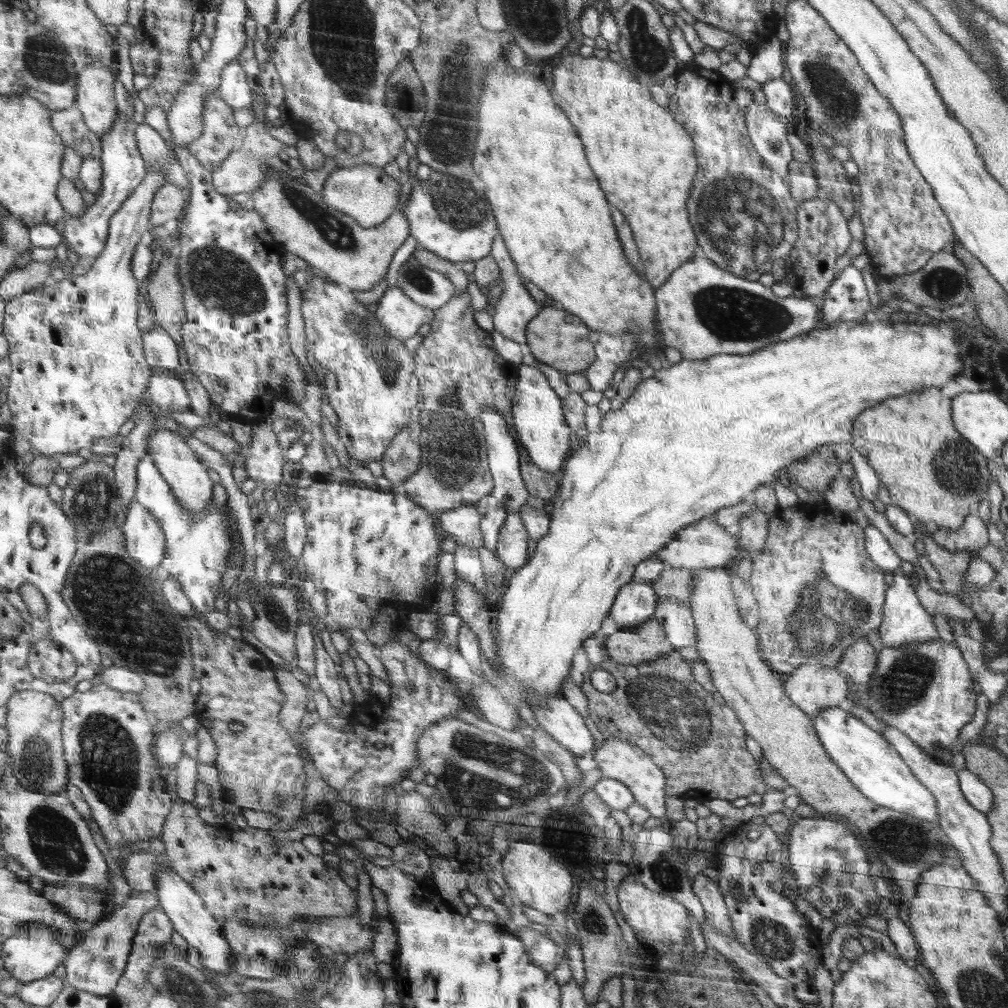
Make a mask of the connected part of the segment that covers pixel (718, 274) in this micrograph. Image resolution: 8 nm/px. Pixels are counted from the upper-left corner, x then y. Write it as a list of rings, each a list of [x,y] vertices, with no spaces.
[[[706,256],[695,257],[692,262],[678,267],[669,276],[668,282],[658,287],[657,305],[662,340],[666,346],[679,350],[686,360],[701,361],[721,354],[749,355],[768,347],[769,344],[778,344],[798,335],[806,335],[814,331],[818,324],[818,308],[812,298],[795,297],[793,294],[788,298],[776,298],[772,292],[766,292],[766,286],[762,286],[762,283],[736,276]]]

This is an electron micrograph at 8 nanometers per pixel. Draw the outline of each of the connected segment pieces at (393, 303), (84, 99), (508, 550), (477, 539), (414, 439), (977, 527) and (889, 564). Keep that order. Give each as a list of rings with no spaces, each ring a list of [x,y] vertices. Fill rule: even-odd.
[[[395,285],[388,287],[379,300],[377,315],[387,333],[404,342],[417,334],[422,324],[431,322],[435,311],[416,304]]]
[[[103,62],[89,64],[79,72],[78,104],[88,126],[104,140],[120,115],[116,93],[117,73]]]
[[[519,513],[508,514],[500,527],[496,554],[500,561],[514,572],[528,562],[528,531]]]
[[[467,505],[442,513],[438,525],[444,537],[456,538],[458,545],[479,549],[482,546],[482,534],[478,528],[480,518],[476,506]]]
[[[411,421],[393,440],[392,446],[380,460],[383,476],[394,486],[416,475],[422,466],[422,426]]]
[[[974,505],[960,528],[952,530],[939,527],[930,537],[950,552],[978,552],[989,546],[987,524],[978,515],[978,505]]]
[[[872,524],[866,527],[865,541],[869,556],[878,568],[885,569],[891,574],[901,570],[901,558],[894,552],[894,549],[881,533],[881,530],[878,530],[878,527]]]

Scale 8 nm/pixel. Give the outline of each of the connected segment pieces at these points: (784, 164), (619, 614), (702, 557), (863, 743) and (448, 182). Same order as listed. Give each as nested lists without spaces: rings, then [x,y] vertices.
[[[758,103],[746,107],[745,117],[754,148],[764,158],[765,164],[773,168],[775,173],[787,178],[788,163],[793,158],[792,149],[786,139],[786,122],[766,105]]]
[[[630,581],[621,587],[610,612],[617,630],[632,629],[646,622],[654,612],[656,595],[650,582]]]
[[[714,515],[700,519],[697,523],[685,527],[678,532],[668,545],[656,553],[656,557],[666,565],[667,568],[684,568],[687,570],[708,569],[724,567],[731,559],[739,556],[740,543],[736,535],[732,536]]]
[[[839,707],[822,710],[813,719],[818,738],[842,772],[870,800],[898,812],[907,812],[938,824],[937,799],[880,733]]]
[[[432,171],[426,180],[418,180],[413,184],[409,201],[405,204],[405,216],[412,226],[413,238],[426,250],[459,265],[468,261],[484,259],[490,254],[500,227],[496,226],[497,220],[494,220],[491,204],[488,204],[484,195],[484,191],[482,194],[478,194],[472,188],[472,182],[469,180],[447,172]]]

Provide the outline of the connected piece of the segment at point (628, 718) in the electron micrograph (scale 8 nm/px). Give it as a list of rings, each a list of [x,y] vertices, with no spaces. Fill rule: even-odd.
[[[677,650],[644,664],[632,666],[606,660],[596,667],[610,672],[617,685],[613,692],[600,692],[592,685],[590,673],[584,674],[579,687],[587,700],[589,717],[605,738],[620,737],[649,754],[668,778],[667,794],[699,802],[714,798],[733,801],[750,794],[763,795],[768,790],[769,785],[762,780],[764,773],[758,768],[759,762],[746,750],[745,726],[742,726],[741,719],[736,718],[736,714],[727,705],[720,706],[714,701],[712,693],[693,676],[692,663],[686,662]]]

